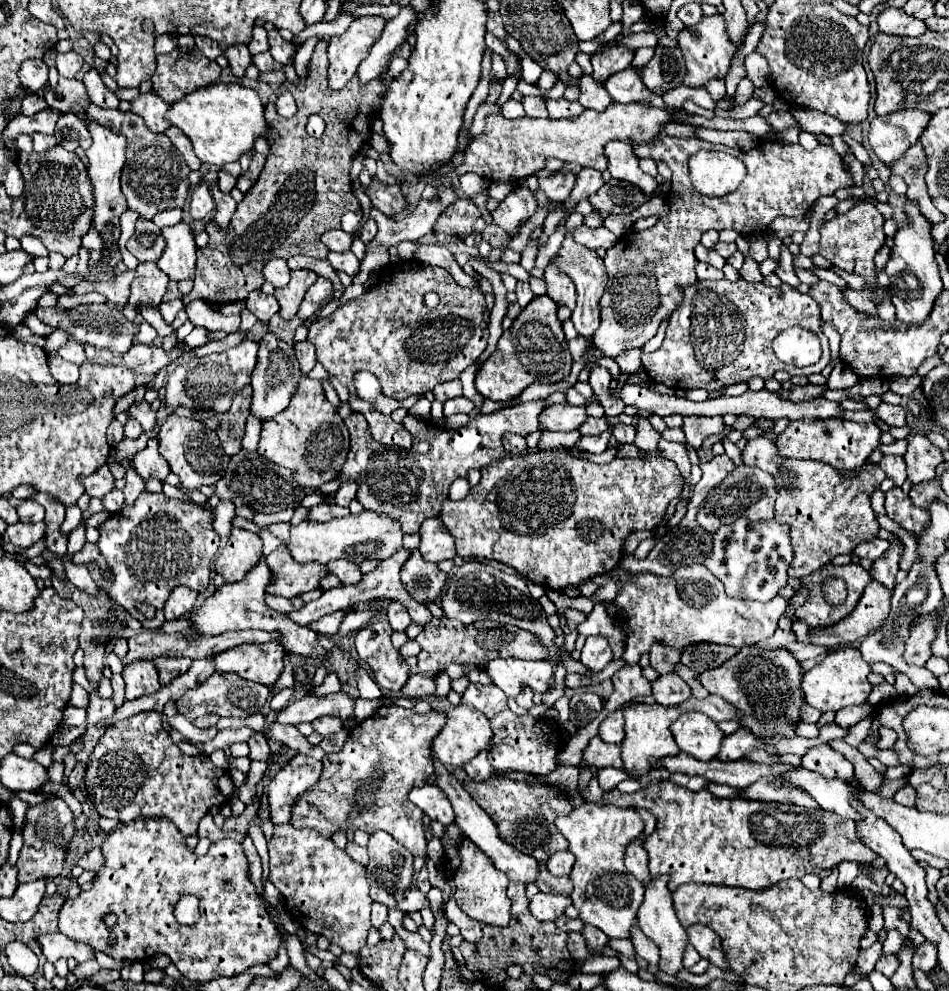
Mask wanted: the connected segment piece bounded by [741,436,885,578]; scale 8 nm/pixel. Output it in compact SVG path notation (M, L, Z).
M767 436L753 438L741 450L743 464L757 466L775 476L779 492L789 492L789 506L775 508L775 520L791 526L791 544L793 544L793 564L789 568L791 578L805 578L829 564L839 554L851 554L859 542L871 540L879 524L871 508L871 494L879 490L879 484L885 480L883 470L877 464L865 464L857 478L845 480L837 470L821 462L809 460L791 460L777 454L775 444Z

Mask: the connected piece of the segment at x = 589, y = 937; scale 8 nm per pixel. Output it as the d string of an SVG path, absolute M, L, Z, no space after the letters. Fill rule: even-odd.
M585 924L585 928L583 928L583 936L585 936L587 946L589 946L589 950L591 950L593 954L599 954L601 948L605 948L605 944L607 944L607 940L609 940L601 930L597 930L595 926L587 926L587 924Z

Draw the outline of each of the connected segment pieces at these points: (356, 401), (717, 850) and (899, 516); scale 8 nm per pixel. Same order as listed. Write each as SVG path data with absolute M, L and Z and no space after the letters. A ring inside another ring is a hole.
M409 260L409 262L393 264L393 270L385 270L383 276L379 278L377 286L373 290L367 290L361 298L347 300L327 318L313 322L313 326L309 328L307 340L315 346L317 360L321 362L321 366L349 388L349 392L351 392L349 404L355 412L361 412L367 418L373 438L381 444L399 446L399 448L409 450L411 434L401 423L395 422L390 416L379 413L369 402L365 402L357 396L355 386L353 386L353 374L361 372L361 370L375 374L381 382L381 392L395 400L403 400L407 396L423 396L425 392L433 390L437 384L459 378L459 374L483 354L483 350L487 346L487 340L485 340L487 324L489 324L487 306L485 306L483 294L479 290L469 290L469 288L457 286L455 280L451 278L451 274L439 266L429 266L429 264ZM427 292L439 294L437 308L425 306L423 296Z
M593 778L587 786L587 790L581 792L581 796L587 802L605 802L615 806L637 806L649 810L655 820L655 832L649 836L649 844L645 840L643 848L649 854L649 872L653 878L665 874L669 876L667 888L673 892L675 888L683 884L723 884L723 886L741 886L749 890L761 890L769 888L781 880L789 878L801 878L803 874L819 874L825 868L833 868L843 860L853 862L873 862L877 854L869 850L859 838L857 838L857 824L853 820L841 820L825 810L805 810L795 804L779 804L779 802L757 802L757 800L727 800L717 798L711 792L693 792L685 786L677 786L669 780L663 780L659 784L649 784L645 790L635 794L621 794L619 790L611 790L609 794L603 794L597 780Z
M891 488L885 492L885 512L891 520L895 520L903 530L911 532L915 540L921 538L929 524L929 512L913 506L911 498L901 488Z

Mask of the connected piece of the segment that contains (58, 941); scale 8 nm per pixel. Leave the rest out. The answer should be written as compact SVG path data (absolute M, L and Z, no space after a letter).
M61 932L37 934L35 936L35 942L41 946L43 956L49 962L57 962L59 958L75 958L77 962L85 962L85 960L91 960L93 958L93 952L95 952L89 944L69 940Z

